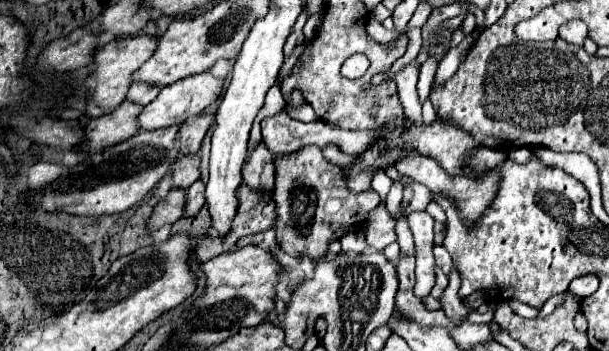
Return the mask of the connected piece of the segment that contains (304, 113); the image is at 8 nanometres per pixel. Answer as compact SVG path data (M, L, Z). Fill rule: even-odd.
M309 104L301 106L299 110L293 110L293 108L287 106L287 112L289 112L289 116L297 116L297 120L303 120L303 122L317 122L317 120L315 120L317 116L313 116L313 108L311 108Z

